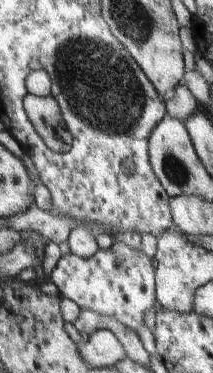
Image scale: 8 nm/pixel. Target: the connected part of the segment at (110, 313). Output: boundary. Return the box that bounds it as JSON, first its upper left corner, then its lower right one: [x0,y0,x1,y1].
[50,241,157,331]

